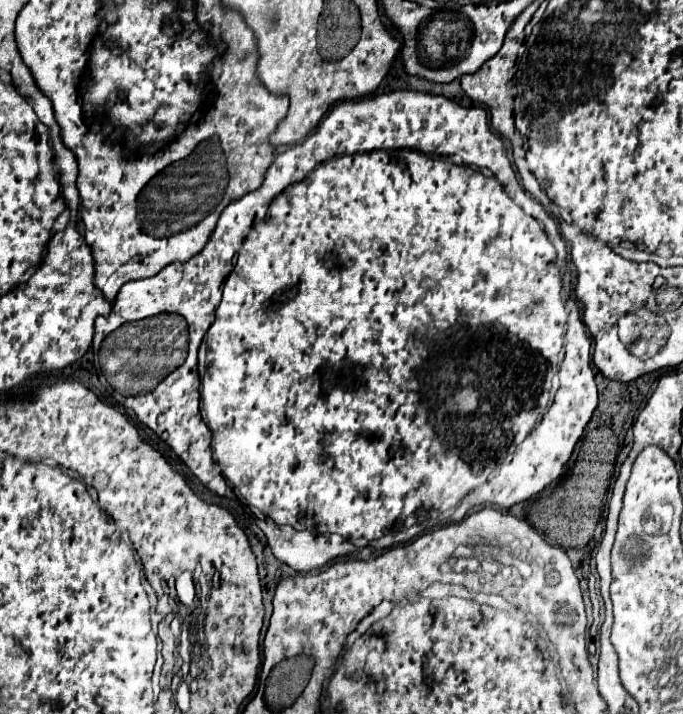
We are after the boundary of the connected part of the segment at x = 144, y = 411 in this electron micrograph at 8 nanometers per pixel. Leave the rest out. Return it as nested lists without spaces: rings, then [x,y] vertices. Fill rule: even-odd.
[[[399,89],[392,93],[378,95],[374,99],[338,103],[320,121],[318,129],[306,141],[276,155],[276,159],[272,161],[272,165],[268,167],[268,171],[264,175],[262,185],[256,191],[250,191],[244,197],[240,197],[238,201],[230,203],[222,211],[216,229],[212,231],[208,243],[204,245],[204,249],[200,253],[196,253],[192,259],[188,259],[184,263],[170,263],[158,275],[148,277],[148,279],[130,281],[120,289],[120,293],[116,295],[112,313],[108,317],[98,317],[95,320],[92,348],[99,349],[102,339],[126,321],[138,321],[144,317],[158,315],[162,311],[186,315],[186,319],[190,323],[190,342],[188,343],[188,357],[186,357],[184,365],[178,367],[176,371],[172,371],[170,375],[166,375],[166,379],[162,379],[162,383],[158,383],[158,387],[154,387],[154,391],[148,391],[146,395],[114,393],[114,397],[122,405],[130,407],[144,425],[148,425],[154,433],[158,433],[210,491],[218,493],[222,497],[232,497],[232,491],[226,483],[226,479],[228,479],[234,485],[234,489],[240,491],[240,495],[250,505],[258,507],[266,517],[274,519],[278,525],[283,525],[278,527],[274,521],[266,519],[264,523],[260,523],[260,529],[264,531],[266,541],[278,561],[290,565],[294,571],[308,573],[308,571],[324,567],[330,559],[334,559],[338,555],[350,553],[352,551],[350,539],[364,537],[368,541],[374,541],[386,533],[398,531],[392,535],[392,545],[400,545],[414,537],[414,529],[408,529],[408,527],[418,525],[420,521],[424,521],[428,517],[438,517],[439,515],[439,521],[430,521],[430,527],[432,527],[436,523],[443,525],[462,521],[468,515],[468,511],[472,511],[474,507],[489,505],[508,509],[520,501],[534,497],[536,493],[540,493],[546,485],[550,485],[554,479],[558,479],[564,473],[564,465],[570,459],[578,439],[582,437],[584,427],[590,421],[592,411],[596,409],[596,401],[598,401],[594,369],[592,369],[592,361],[590,361],[590,337],[586,333],[584,323],[580,321],[578,305],[574,305],[574,309],[570,309],[570,313],[566,315],[566,307],[564,307],[564,299],[562,299],[562,279],[560,279],[558,266],[565,267],[568,264],[567,257],[566,243],[558,231],[556,221],[518,183],[502,141],[488,127],[486,109],[482,107],[466,109],[466,107],[458,105],[456,101],[450,101],[442,95]],[[468,165],[486,167],[494,173],[494,177],[484,177],[480,171],[476,171]],[[268,205],[270,205],[268,215],[252,227],[256,209],[268,207]],[[238,249],[240,249],[238,261],[232,271],[232,257],[236,255]],[[204,335],[208,339],[208,355],[206,355],[206,373],[202,377],[202,389],[198,391],[200,383],[198,383],[197,356]],[[562,345],[564,345],[564,359],[562,359],[562,365],[558,371],[560,389],[554,397],[554,403],[548,407],[548,389],[550,389],[548,365],[554,361],[552,353],[558,355]]]

